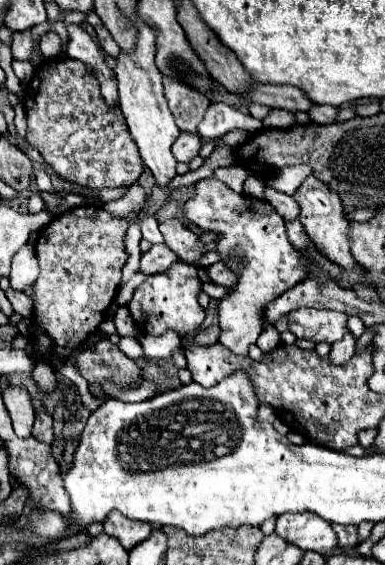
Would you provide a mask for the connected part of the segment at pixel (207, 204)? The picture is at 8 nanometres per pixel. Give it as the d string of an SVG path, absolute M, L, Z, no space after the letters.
M215 176L199 180L195 188L197 196L185 202L183 214L203 232L215 232L219 236L215 252L221 256L221 262L239 276L237 284L231 286L231 292L219 300L219 342L235 356L247 356L249 346L257 342L257 336L265 328L261 308L303 280L303 260L287 240L285 220L281 220L269 202L237 194Z

